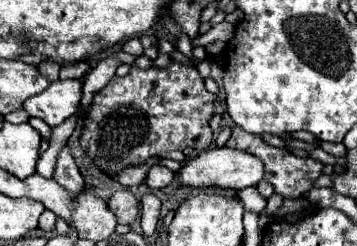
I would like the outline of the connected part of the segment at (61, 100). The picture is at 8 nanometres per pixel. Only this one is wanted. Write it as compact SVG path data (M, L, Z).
M56 80L44 92L30 96L24 102L24 110L30 116L42 118L48 126L58 126L66 118L74 116L82 98L80 80Z

